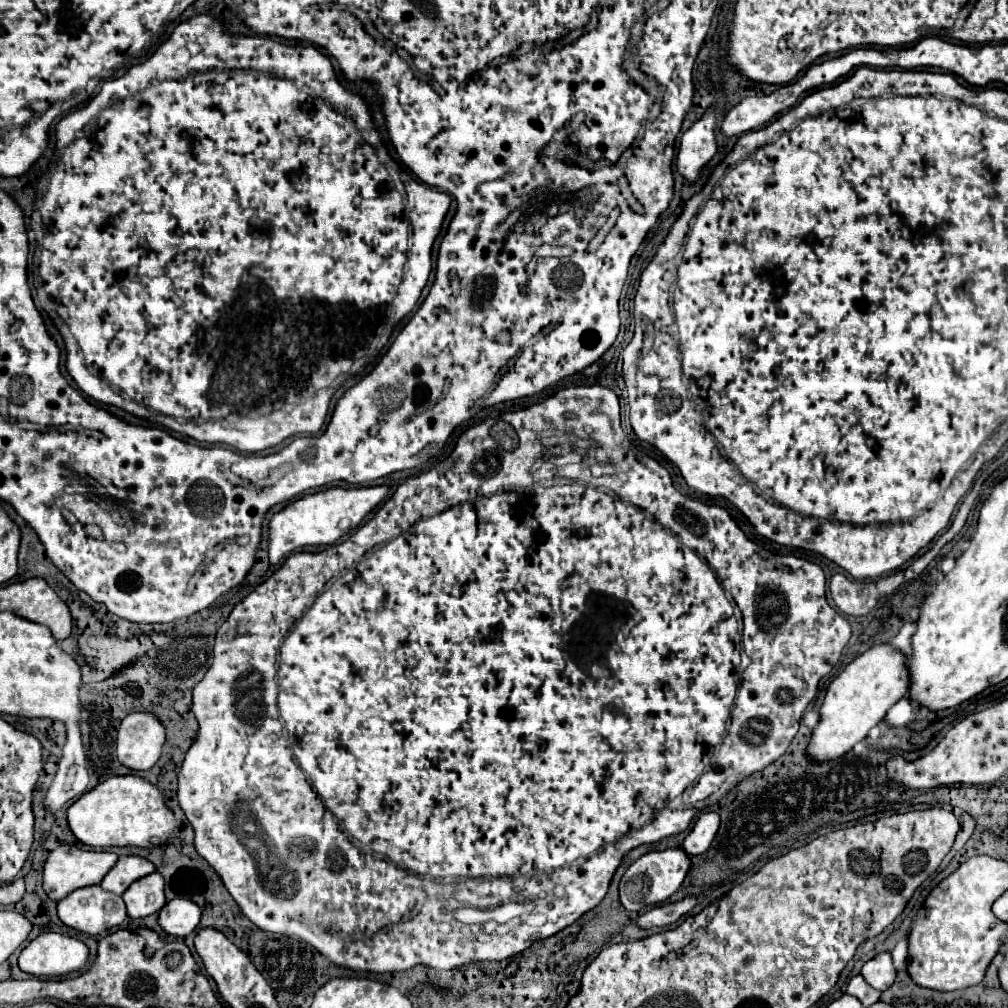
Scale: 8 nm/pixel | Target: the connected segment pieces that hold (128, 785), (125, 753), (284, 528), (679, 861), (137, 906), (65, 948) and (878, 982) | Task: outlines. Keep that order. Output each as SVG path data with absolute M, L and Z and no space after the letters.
M112 776L92 790L84 792L68 808L68 824L72 834L86 846L112 848L112 846L140 846L156 848L168 840L176 828L174 812L166 806L158 786L140 776Z
M132 712L128 714L116 738L118 760L130 770L150 770L166 742L166 728L152 712Z
M358 486L358 488L326 488L316 494L308 494L284 510L272 516L270 520L270 544L268 556L270 564L280 564L286 556L294 550L304 546L330 546L338 542L342 536L350 534L358 528L358 524L378 506L384 502L388 494L388 486Z
M668 848L668 850L652 850L644 856L640 856L622 876L620 880L620 902L626 910L640 912L654 908L668 900L684 882L688 870L690 870L690 856L682 848Z
M154 872L136 880L128 886L122 898L126 902L130 918L144 918L154 912L160 912L160 908L166 904L162 874Z
M42 932L20 952L18 966L32 976L62 976L82 970L88 956L88 946L78 938Z
M882 952L882 954L876 954L872 960L868 960L864 964L860 974L876 990L886 990L886 988L890 988L894 984L898 972L894 968L894 962L892 962L890 952Z

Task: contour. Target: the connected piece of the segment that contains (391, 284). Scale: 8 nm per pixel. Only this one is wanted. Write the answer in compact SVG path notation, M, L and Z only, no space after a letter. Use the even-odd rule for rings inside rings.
M206 14L178 24L170 38L162 46L158 46L158 50L146 62L132 66L118 80L104 82L100 94L94 96L90 104L64 116L56 124L54 170L44 194L44 202L40 206L44 218L44 238L40 254L42 288L56 302L58 314L68 324L56 326L60 328L68 348L66 370L80 386L80 390L96 402L114 404L138 418L148 418L198 442L225 445L244 454L256 454L280 444L284 438L294 434L316 434L326 420L330 398L340 386L336 378L340 374L354 376L362 372L362 368L368 366L386 346L390 336L390 304L392 312L396 314L396 322L412 312L432 270L432 244L450 208L448 194L432 190L408 178L404 180L408 200L408 210L407 213L404 212L398 166L392 160L394 166L390 170L390 166L386 166L376 156L370 144L378 146L380 136L372 124L368 104L360 94L348 92L338 82L330 58L322 54L322 50L314 46L286 46L264 36L232 36L224 32L218 18ZM126 202L130 202L130 214L126 210L122 218L116 218L116 224L110 222L110 210L126 208ZM408 226L412 226L410 248ZM116 234L120 246L130 246L130 242L132 246L128 250L120 248L116 242ZM404 264L406 270L402 278Z

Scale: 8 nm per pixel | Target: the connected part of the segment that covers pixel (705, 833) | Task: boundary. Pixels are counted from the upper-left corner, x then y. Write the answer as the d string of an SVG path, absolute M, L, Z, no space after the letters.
M716 812L700 814L700 818L696 820L692 832L686 836L682 848L684 848L688 854L692 854L692 856L704 854L704 852L710 848L714 836L716 836L716 832L718 832L718 828L720 828L720 816L718 816Z

